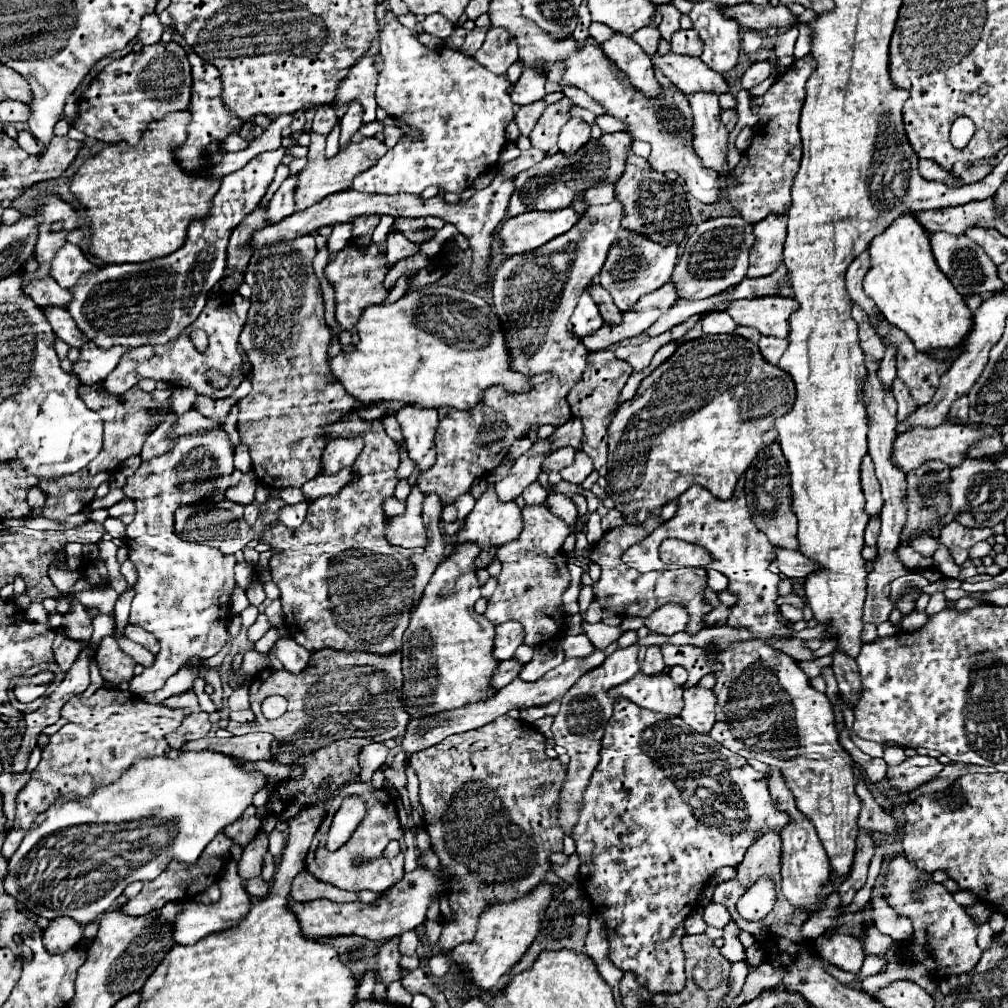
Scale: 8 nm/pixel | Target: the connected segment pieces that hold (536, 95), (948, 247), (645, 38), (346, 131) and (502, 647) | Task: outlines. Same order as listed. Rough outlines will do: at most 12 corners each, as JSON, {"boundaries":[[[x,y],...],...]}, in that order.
{"boundaries":[[[524,67],[512,103],[530,105],[544,97],[546,75]],[[966,235],[930,237],[938,267],[962,295],[1002,291],[986,251]],[[642,27],[632,37],[648,55],[654,55],[660,41],[656,27]],[[354,101],[340,121],[340,145],[350,141],[362,123],[362,105]],[[520,623],[496,627],[494,659],[506,661],[524,641]]]}

